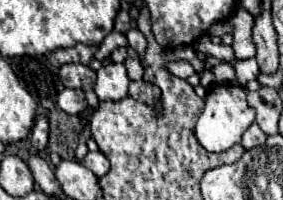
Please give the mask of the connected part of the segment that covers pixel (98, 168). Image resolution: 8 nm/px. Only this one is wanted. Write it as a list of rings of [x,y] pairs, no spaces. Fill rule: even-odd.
[[[97,150],[97,152],[87,152],[83,164],[85,164],[95,176],[99,176],[99,178],[109,172],[109,160],[107,160],[105,154],[99,152],[99,150]]]

